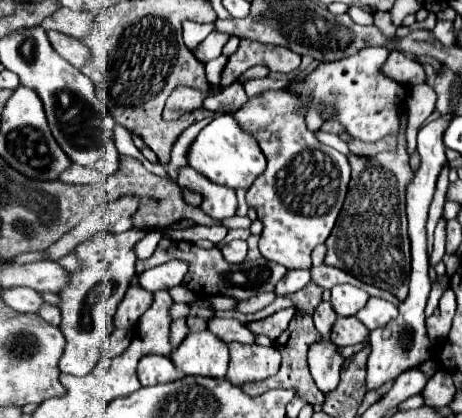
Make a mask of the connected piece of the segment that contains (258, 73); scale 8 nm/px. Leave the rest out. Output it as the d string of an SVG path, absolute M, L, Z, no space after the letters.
M256 66L253 68L250 68L249 70L245 71L243 74L241 74L238 78L239 82L242 84L245 83L248 79L251 78L264 78L268 76L269 70L265 66Z

